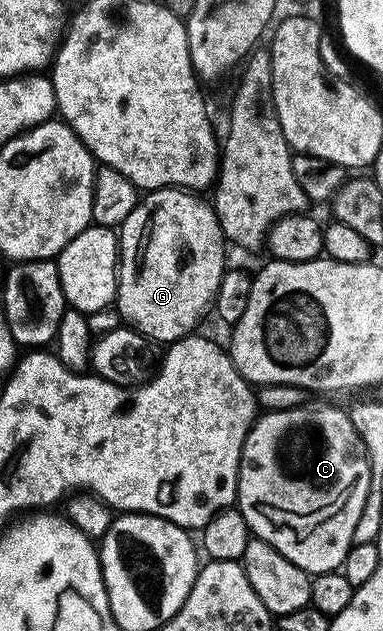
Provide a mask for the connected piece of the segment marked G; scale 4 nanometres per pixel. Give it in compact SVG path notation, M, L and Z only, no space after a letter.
M161 187L157 191L152 191L140 202L139 206L133 209L133 213L129 213L129 217L118 228L117 235L119 241L119 266L117 268L117 310L121 316L122 322L126 326L136 330L140 335L147 338L148 341L155 339L162 345L170 345L176 339L184 339L187 335L192 334L196 330L199 322L208 311L212 310L215 302L215 294L221 285L221 277L223 276L224 256L225 256L225 240L223 230L219 224L218 217L215 216L215 208L210 202L207 203L203 199L198 199L198 194L192 193L190 190L181 187Z

